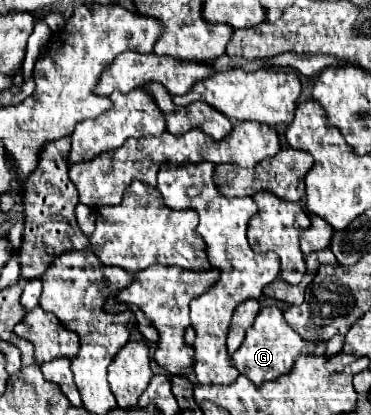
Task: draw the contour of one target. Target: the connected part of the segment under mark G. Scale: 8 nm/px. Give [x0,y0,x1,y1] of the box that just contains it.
[233,307,345,387]

